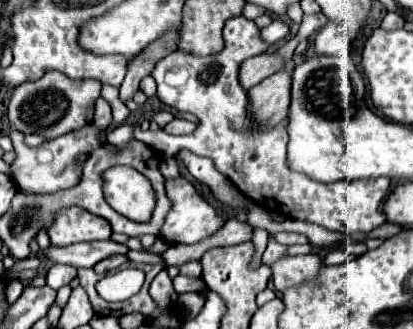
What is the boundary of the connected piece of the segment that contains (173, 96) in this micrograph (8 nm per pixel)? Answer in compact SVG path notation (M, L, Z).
M244 16L230 18L224 26L224 50L216 56L198 58L184 52L168 54L158 60L152 78L158 84L156 96L180 110L190 112L200 120L198 134L190 138L169 135L163 129L142 132L134 126L136 140L156 149L164 156L175 156L180 148L188 148L198 156L208 156L214 160L216 168L230 178L236 188L254 200L256 204L268 208L270 212L290 216L294 220L304 220L318 224L332 232L372 232L374 228L386 222L382 212L384 198L390 190L388 178L368 178L368 180L340 180L332 184L322 184L318 180L306 178L306 174L298 174L286 166L286 122L280 122L272 128L260 128L260 124L250 114L250 102L246 90L238 82L238 68L242 60L262 54L268 46L260 40L258 28L252 20Z

